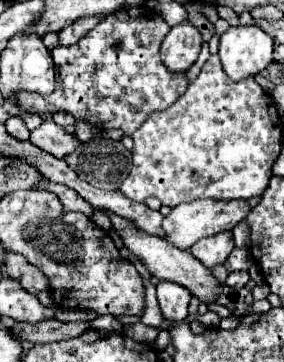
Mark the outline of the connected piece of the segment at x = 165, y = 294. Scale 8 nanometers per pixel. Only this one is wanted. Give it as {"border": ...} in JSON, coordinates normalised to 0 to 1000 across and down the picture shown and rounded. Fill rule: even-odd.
{"border":[[[556,779],[556,840],[570,856],[577,884],[634,890],[662,873],[662,840],[669,840],[669,807],[634,796],[634,785],[613,779]]]}

